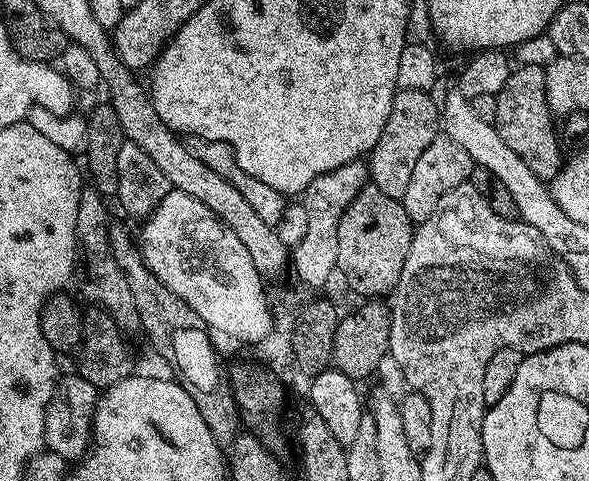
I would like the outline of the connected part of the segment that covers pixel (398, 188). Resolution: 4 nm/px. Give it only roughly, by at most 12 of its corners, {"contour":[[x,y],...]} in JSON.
{"contour":[[399,89],[368,154],[369,180],[402,198],[439,136],[440,105]]}

